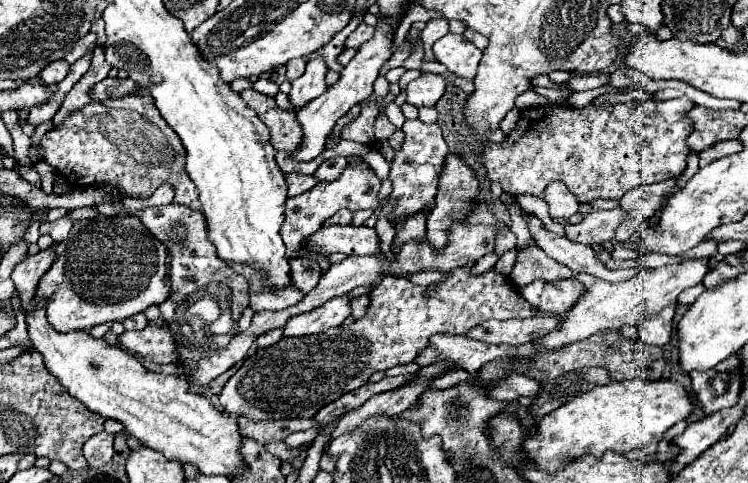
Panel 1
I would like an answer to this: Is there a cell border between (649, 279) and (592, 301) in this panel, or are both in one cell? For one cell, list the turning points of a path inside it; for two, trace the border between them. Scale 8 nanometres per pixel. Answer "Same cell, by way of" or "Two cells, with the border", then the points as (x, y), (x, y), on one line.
Same cell, by way of (643, 294)

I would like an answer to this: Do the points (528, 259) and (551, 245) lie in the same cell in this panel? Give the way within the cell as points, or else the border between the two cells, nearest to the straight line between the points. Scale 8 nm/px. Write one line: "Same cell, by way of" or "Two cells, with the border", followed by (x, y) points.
Two cells, with the border (533, 240), (550, 259), (555, 260), (556, 263), (563, 264), (564, 267), (576, 273)

